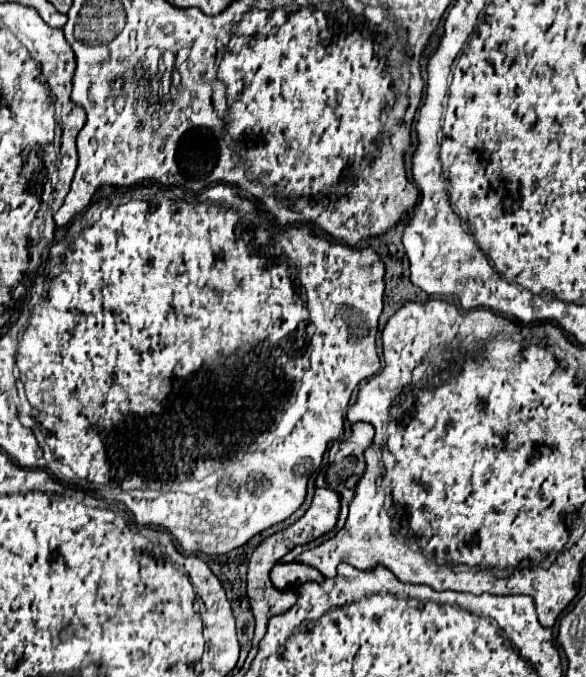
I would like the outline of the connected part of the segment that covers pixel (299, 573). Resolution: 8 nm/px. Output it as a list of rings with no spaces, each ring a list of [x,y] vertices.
[[[289,562],[289,564],[277,564],[273,570],[271,570],[271,582],[273,586],[277,586],[277,590],[291,590],[293,586],[297,584],[303,584],[303,582],[323,582],[323,574],[317,570],[317,568],[311,568],[311,566],[303,566],[303,564],[295,564],[295,562]]]

